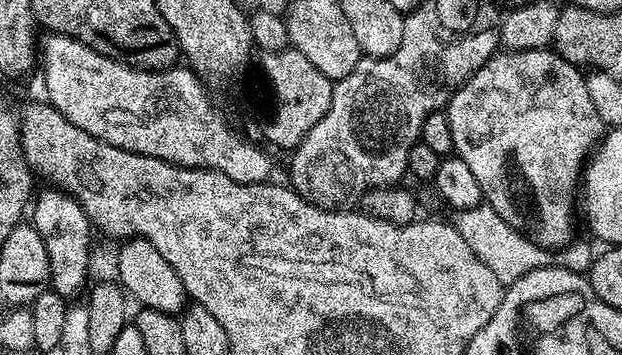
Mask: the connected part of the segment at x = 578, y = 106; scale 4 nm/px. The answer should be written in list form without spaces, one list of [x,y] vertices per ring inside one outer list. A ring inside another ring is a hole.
[[[550,48],[499,51],[459,86],[444,111],[448,126],[452,126],[454,152],[468,162],[476,182],[480,182],[485,203],[539,247],[557,250],[569,245],[576,236],[574,212],[576,216],[580,177],[592,149],[604,135],[602,119],[592,106],[578,65],[568,63]]]

